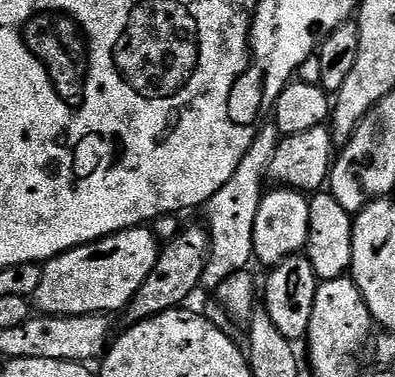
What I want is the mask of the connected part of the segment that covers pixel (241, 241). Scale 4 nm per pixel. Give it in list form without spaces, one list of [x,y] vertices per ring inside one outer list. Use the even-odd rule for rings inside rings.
[[[272,123],[263,124],[256,132],[248,153],[240,161],[232,180],[218,190],[206,205],[208,210],[208,230],[210,232],[210,256],[206,261],[202,287],[216,291],[228,277],[247,270],[255,258],[254,237],[256,217],[259,215],[260,201],[266,189],[264,181],[269,176],[272,158],[276,155],[282,137]]]

